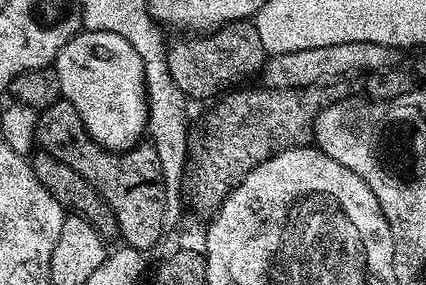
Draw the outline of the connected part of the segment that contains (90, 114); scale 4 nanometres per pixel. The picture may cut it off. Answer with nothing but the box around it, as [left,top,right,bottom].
[54,30,148,150]

